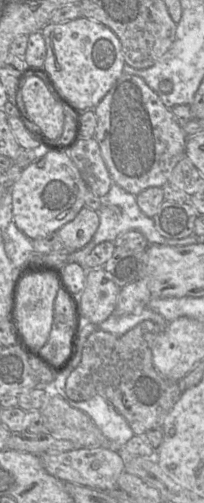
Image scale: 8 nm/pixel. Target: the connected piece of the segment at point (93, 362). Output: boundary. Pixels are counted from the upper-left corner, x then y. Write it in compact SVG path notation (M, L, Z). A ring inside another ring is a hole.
M150 320L140 322L122 335L98 328L89 335L79 365L66 380L67 396L73 401L103 397L127 420L137 436L160 429L182 393L178 382L159 374L153 365L152 345L160 331L159 326Z

